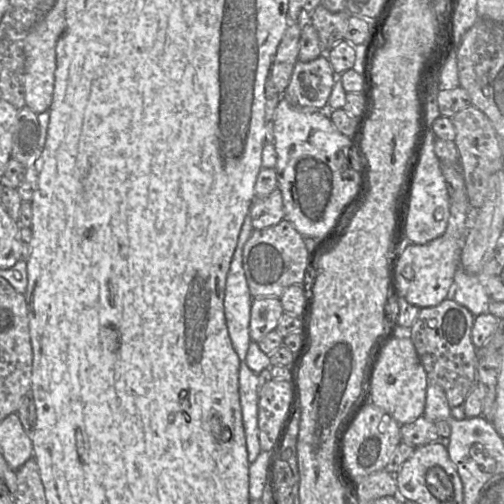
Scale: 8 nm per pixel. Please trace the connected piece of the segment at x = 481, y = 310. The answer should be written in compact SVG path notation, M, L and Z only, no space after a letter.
M462 266L456 269L450 297L474 316L489 313L490 297L479 282L478 276L469 274Z

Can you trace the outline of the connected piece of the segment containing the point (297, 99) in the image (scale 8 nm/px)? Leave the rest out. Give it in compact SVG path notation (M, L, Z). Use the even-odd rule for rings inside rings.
M326 54L309 62L297 61L290 82L282 94L292 106L302 109L324 109L338 75Z

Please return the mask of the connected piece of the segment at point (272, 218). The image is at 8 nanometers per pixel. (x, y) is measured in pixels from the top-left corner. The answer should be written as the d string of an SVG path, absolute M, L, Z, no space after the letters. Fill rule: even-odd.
M279 187L266 197L255 197L249 214L254 229L264 229L283 220L284 205Z

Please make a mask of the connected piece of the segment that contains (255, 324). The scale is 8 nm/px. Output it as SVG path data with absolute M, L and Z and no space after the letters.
M253 298L249 321L251 341L259 342L269 332L276 330L283 313L279 298Z

